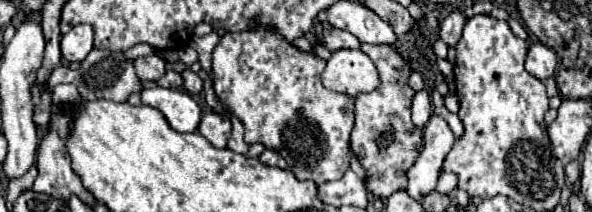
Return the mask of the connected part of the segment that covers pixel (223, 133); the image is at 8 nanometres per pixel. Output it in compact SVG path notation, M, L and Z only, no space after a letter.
M207 113L197 129L203 137L209 139L211 145L215 145L217 149L225 149L227 139L231 135L231 123L227 119L223 119L219 113Z

